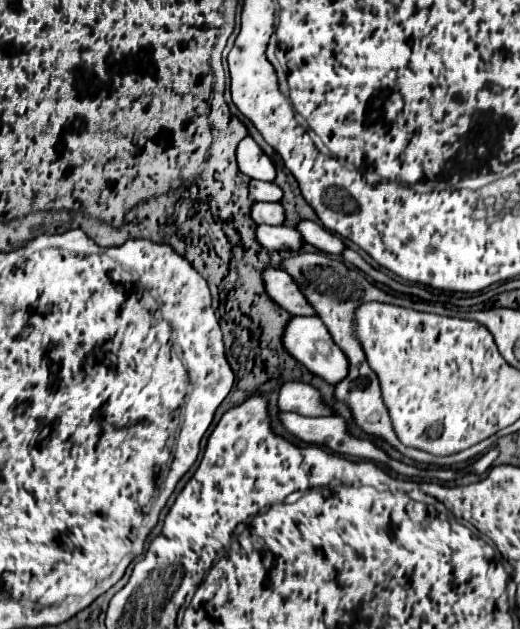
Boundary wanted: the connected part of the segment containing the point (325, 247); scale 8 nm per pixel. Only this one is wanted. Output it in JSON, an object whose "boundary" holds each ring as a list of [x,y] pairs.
{"boundary":[[[300,220],[296,224],[296,230],[304,238],[304,242],[312,244],[314,248],[318,248],[326,254],[336,254],[336,256],[342,254],[342,248],[344,248],[342,240],[338,236],[334,236],[332,232],[328,232],[326,228],[322,228],[320,224],[310,222],[310,220]]]}

